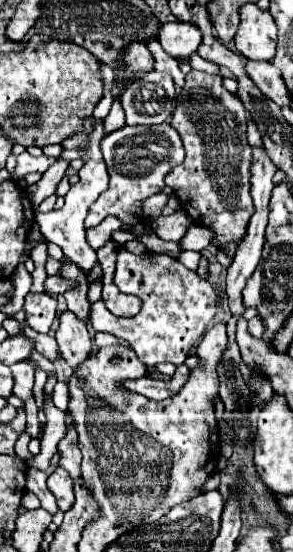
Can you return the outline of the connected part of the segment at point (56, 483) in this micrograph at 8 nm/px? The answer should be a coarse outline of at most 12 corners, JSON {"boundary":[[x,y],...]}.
{"boundary":[[56,467],[48,477],[48,489],[62,511],[74,505],[72,479]]}

